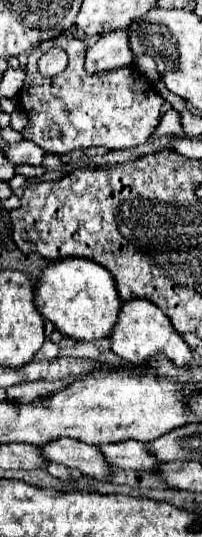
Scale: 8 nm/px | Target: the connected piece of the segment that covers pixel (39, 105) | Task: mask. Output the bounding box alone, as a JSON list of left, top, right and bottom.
[20,34,164,154]

